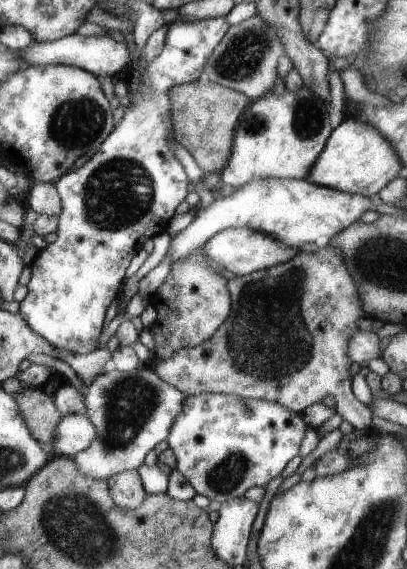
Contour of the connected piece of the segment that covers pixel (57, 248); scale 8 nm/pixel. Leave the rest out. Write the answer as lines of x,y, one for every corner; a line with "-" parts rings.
218,16
218,18
210,18
208,20
198,20
196,22
178,18
174,22
168,24
164,49
160,52
160,56
150,61
146,68
142,68
137,93
135,96
133,93
130,93
130,97
126,101
118,102
124,104
124,115
118,123
114,124
114,130
110,132
110,138
106,138
106,142
102,142
102,146
98,148
98,152
96,152
82,168
70,170
70,173
64,174
54,183
54,188
56,188
56,192
58,192
62,204
62,213
59,217
59,226
56,232
58,238
56,238
54,242
48,243
46,248
39,250
38,254
36,254
34,264
32,264
31,267
33,277
28,286
29,293
23,303
21,303
22,316
30,322
30,326
34,328
34,332
36,332
38,336
46,338
54,348
64,350
64,352
82,355
93,352
97,348
98,339
104,327
104,320
106,320
106,312
110,304
112,304
112,300
116,298
116,294
120,292
120,286
122,286
122,282
124,282
124,272
126,272
130,260
132,260
134,254
138,254
138,250
144,246
146,238
156,236
156,234
159,235
160,232
164,232
164,230
168,228
168,222
170,222
170,218
174,216
176,206
186,198
188,192
191,192
188,190
190,180
188,180
188,176
186,176
186,170
184,170
184,166
174,158
174,152
170,150
170,144
168,144
168,138
170,138
170,140
175,139
170,90
172,90
174,86
178,86
181,83
190,83
194,80
198,80
202,76
202,72
206,70
206,62
210,60
210,54
214,52
214,48
218,46
228,30
229,25
228,22
226,22
225,16

